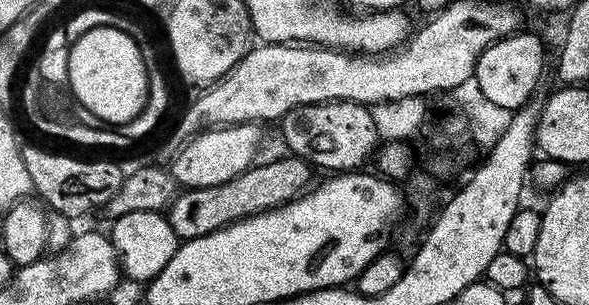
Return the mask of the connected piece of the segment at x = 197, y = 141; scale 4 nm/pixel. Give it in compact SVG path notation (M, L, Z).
M233 124L210 127L193 136L178 152L170 164L172 177L177 185L189 188L218 186L240 176L252 167L256 151L260 148L260 132L256 124Z

